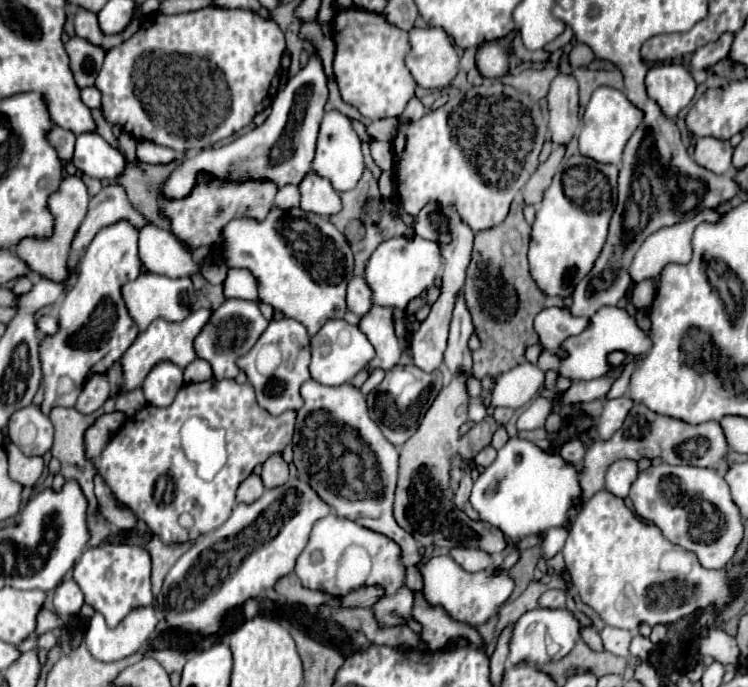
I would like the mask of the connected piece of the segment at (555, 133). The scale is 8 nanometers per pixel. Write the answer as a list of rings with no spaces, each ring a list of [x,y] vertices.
[[[558,73],[554,77],[548,93],[548,107],[550,107],[550,139],[554,143],[568,145],[580,127],[578,83],[572,75]]]

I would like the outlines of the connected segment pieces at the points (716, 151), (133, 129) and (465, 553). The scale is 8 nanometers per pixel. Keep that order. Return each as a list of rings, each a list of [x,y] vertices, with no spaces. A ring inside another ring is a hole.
[[[700,137],[696,141],[694,161],[712,173],[726,173],[732,167],[732,145],[716,137]]]
[[[206,7],[202,11],[190,11],[190,13],[180,13],[180,15],[146,15],[140,29],[126,39],[124,43],[120,43],[118,47],[110,49],[106,53],[106,61],[104,67],[96,79],[96,89],[102,93],[102,105],[100,111],[104,115],[104,119],[108,121],[108,125],[118,125],[122,131],[130,133],[136,141],[154,141],[158,145],[170,147],[174,151],[188,151],[188,149],[202,149],[208,143],[218,143],[226,137],[230,137],[232,133],[244,129],[246,125],[252,123],[254,115],[262,109],[266,109],[270,105],[270,97],[278,91],[278,79],[280,79],[280,57],[284,53],[286,45],[284,45],[284,33],[280,31],[280,27],[270,21],[260,17],[254,11],[244,11],[244,9],[220,9],[220,7]]]
[[[456,547],[450,551],[450,557],[468,573],[484,571],[494,567],[494,557],[490,553],[484,553],[482,549],[466,549],[466,547]]]

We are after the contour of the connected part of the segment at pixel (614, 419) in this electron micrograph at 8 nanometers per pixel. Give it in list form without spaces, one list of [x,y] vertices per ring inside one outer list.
[[[620,397],[620,399],[606,401],[604,409],[602,409],[602,415],[598,419],[598,425],[596,425],[598,437],[604,439],[604,441],[610,439],[620,429],[620,425],[624,423],[632,405],[634,405],[634,401],[630,397]]]

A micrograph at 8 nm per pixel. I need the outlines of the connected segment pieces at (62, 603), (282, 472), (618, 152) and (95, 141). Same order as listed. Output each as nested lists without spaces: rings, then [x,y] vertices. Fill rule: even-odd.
[[[64,579],[54,593],[54,609],[58,615],[76,615],[84,605],[84,595],[74,579]]]
[[[280,453],[268,457],[268,461],[264,461],[262,465],[262,481],[266,489],[284,485],[288,481],[288,463],[282,459]]]
[[[598,87],[592,93],[590,103],[586,105],[586,111],[584,111],[584,125],[580,129],[580,153],[600,163],[618,165],[622,159],[622,149],[626,141],[636,131],[642,117],[644,113],[628,101],[624,91],[618,91],[614,87]]]
[[[82,133],[76,137],[74,167],[94,179],[116,179],[126,167],[126,157],[108,145],[98,133]]]

